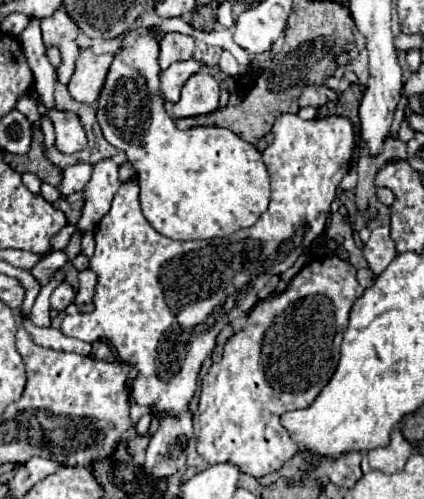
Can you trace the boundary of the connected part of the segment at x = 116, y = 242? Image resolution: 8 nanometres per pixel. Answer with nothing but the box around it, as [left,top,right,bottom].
[62,114,355,434]

